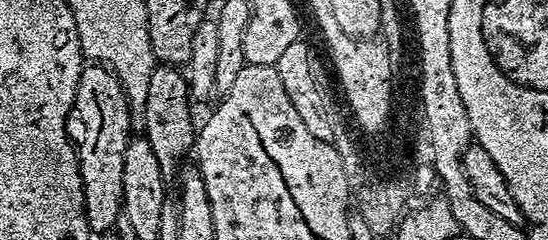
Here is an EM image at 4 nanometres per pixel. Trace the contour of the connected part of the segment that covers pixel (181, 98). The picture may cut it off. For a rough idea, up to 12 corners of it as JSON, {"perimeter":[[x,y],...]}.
{"perimeter":[[173,66],[148,82],[144,139],[176,177],[195,144],[191,84]]}

